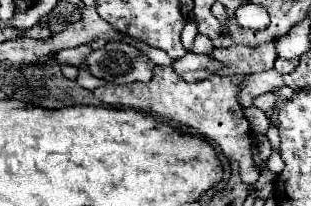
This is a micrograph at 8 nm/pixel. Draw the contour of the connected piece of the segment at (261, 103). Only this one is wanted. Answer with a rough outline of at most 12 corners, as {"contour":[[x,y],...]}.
{"contour":[[263,93],[253,99],[261,111],[275,109],[281,99],[273,93]]}

